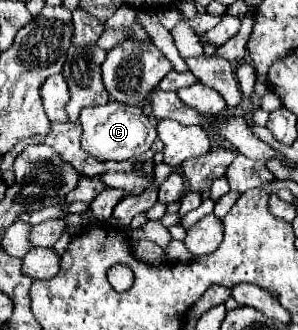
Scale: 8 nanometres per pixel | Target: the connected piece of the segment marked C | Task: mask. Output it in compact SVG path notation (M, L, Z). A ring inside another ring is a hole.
M108 102L104 106L86 108L80 114L80 126L82 126L82 150L92 154L100 162L108 160L130 160L146 150L150 150L152 142L156 140L156 122L148 116L140 114L137 106L124 106Z

